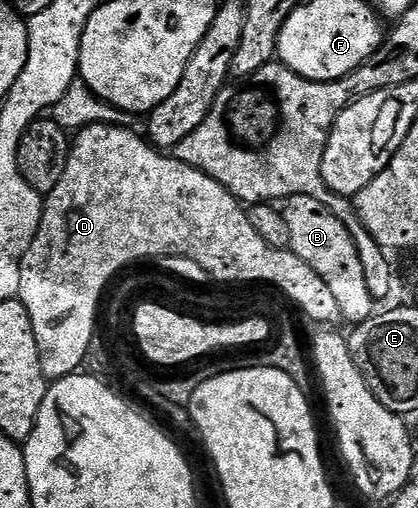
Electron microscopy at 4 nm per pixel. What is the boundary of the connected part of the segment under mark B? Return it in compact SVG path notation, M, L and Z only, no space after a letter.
M292 196L285 201L282 218L288 226L288 238L290 239L289 251L295 252L304 262L308 262L312 266L312 270L316 270L316 274L320 274L320 278L324 278L324 282L328 282L328 290L332 290L332 294L336 297L336 302L340 302L342 307L342 320L351 325L363 324L368 317L375 315L376 302L372 298L372 294L368 294L368 282L364 279L364 266L360 262L360 254L358 253L358 241L353 231L342 225L342 220L337 216L331 205L316 202L316 198L308 198L307 196Z

